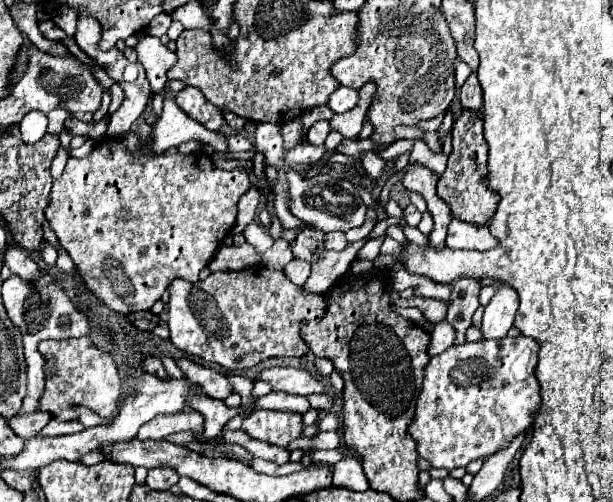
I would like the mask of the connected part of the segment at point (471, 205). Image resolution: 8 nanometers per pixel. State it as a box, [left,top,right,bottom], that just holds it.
[438,110,498,224]

